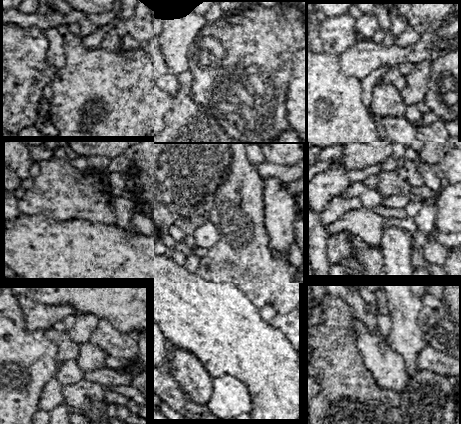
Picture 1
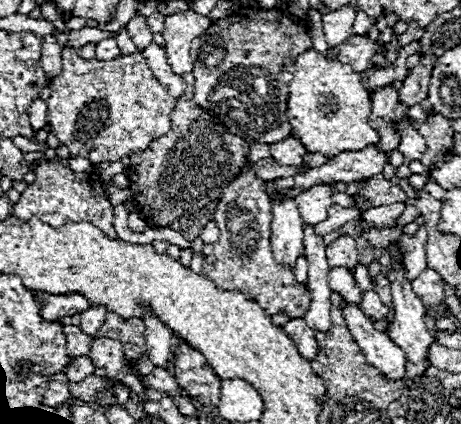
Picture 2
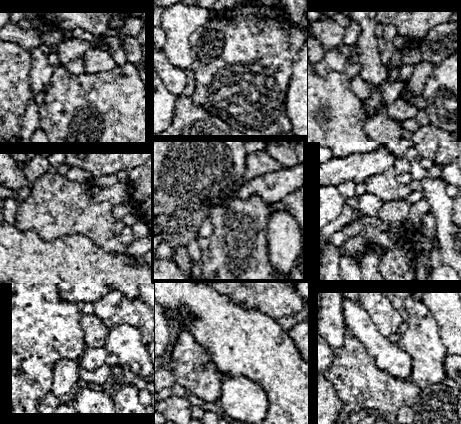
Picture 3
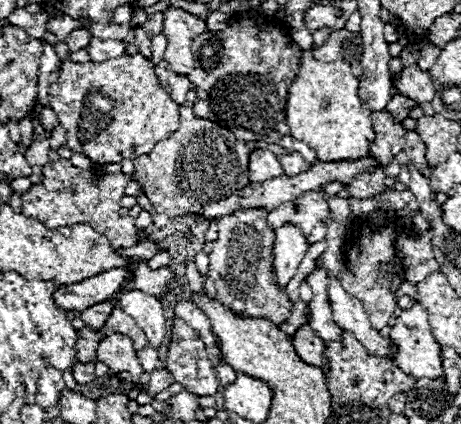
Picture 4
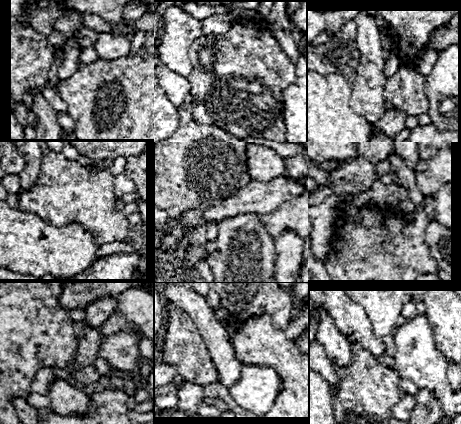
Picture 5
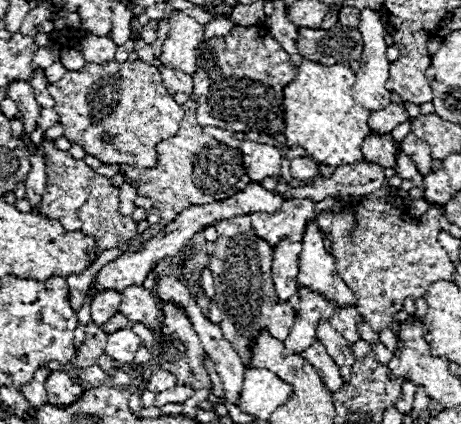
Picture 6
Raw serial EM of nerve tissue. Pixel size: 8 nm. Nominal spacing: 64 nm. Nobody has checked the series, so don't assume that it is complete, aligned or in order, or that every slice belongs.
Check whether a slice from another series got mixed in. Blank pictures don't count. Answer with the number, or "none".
none

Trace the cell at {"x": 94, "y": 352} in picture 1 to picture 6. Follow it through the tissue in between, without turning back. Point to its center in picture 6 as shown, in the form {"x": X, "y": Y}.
{"x": 123, "y": 345}

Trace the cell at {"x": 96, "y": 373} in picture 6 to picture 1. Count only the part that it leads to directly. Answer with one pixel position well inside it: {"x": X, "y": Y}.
{"x": 69, "y": 374}

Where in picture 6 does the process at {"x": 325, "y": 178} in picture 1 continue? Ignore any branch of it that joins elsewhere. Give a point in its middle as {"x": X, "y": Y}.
{"x": 289, "y": 223}

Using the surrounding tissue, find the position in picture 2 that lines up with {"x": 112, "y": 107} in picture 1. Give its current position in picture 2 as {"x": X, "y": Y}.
{"x": 109, "y": 113}

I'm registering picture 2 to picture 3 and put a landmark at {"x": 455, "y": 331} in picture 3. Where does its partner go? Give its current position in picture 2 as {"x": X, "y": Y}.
{"x": 445, "y": 321}

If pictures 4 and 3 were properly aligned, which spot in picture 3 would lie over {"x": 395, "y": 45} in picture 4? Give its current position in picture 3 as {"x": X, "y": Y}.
{"x": 390, "y": 56}

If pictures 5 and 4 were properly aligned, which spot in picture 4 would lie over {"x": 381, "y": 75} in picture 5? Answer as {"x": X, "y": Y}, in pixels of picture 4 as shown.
{"x": 385, "y": 65}

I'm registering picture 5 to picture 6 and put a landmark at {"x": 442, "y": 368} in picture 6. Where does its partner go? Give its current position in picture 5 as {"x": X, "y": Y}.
{"x": 444, "y": 376}

